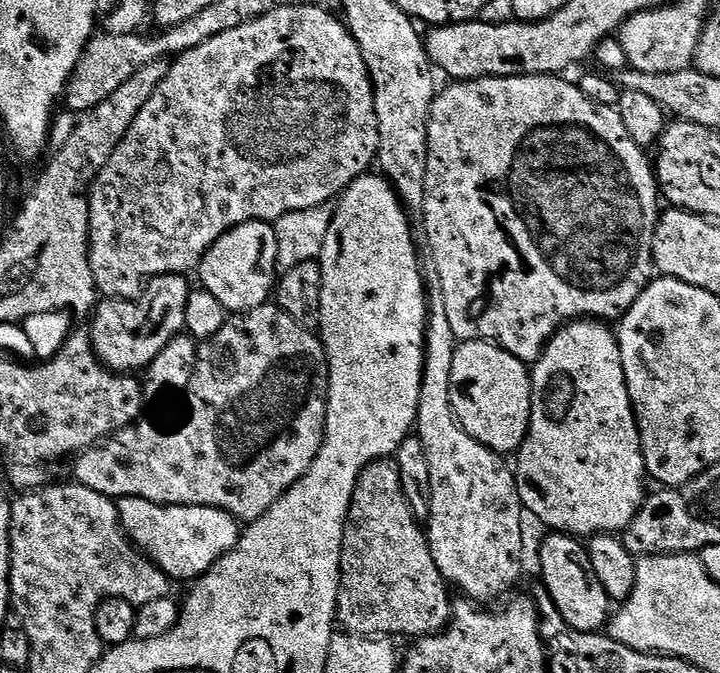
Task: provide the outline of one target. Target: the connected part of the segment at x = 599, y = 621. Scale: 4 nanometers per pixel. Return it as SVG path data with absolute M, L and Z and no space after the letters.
M548 534L540 544L540 572L558 614L573 632L600 632L609 623L610 601L602 582L592 573L587 547L577 537Z

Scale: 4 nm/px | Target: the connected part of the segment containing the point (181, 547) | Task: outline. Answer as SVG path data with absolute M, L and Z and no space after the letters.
M121 496L118 500L120 526L129 540L152 563L168 575L169 581L193 581L209 572L242 535L236 517L219 508L177 508L146 502L137 496Z

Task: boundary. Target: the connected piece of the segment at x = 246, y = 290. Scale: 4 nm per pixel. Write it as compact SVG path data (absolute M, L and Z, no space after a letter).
M248 220L222 234L209 246L198 265L199 283L222 302L229 314L249 312L269 303L273 295L278 279L277 254L278 242L273 225L262 220Z

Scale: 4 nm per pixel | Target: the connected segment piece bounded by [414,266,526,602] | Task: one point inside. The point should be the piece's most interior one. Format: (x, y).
(475, 530)

